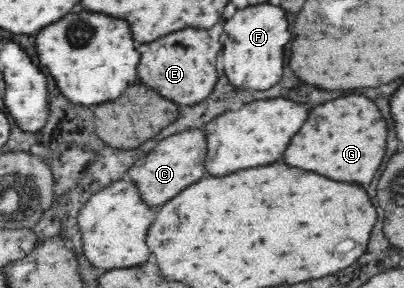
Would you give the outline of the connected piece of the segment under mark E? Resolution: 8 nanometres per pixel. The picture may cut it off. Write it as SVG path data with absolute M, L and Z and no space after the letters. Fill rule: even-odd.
M187 28L181 32L173 32L151 44L139 46L139 78L167 100L183 106L195 106L211 94L217 82L215 60L219 52L221 44L215 42L207 30Z

